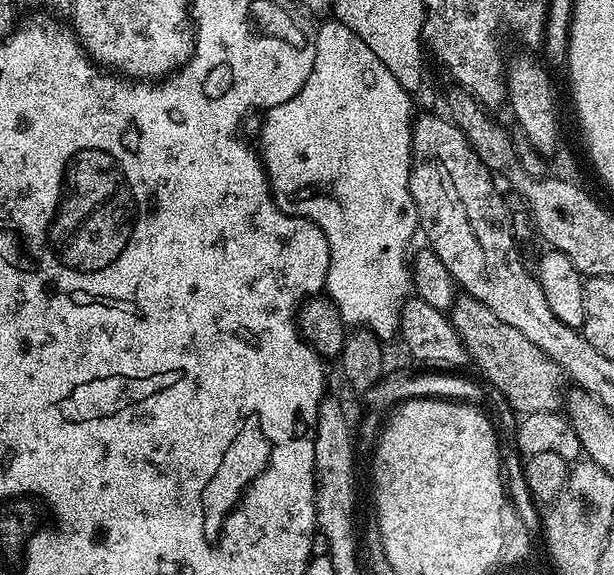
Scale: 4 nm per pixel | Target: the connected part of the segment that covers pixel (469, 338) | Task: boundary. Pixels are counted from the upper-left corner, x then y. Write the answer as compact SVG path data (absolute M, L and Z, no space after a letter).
M467 296L457 297L456 303L451 308L450 317L452 327L458 332L465 348L468 349L469 359L474 366L476 362L477 368L492 381L491 389L496 389L508 401L510 409L517 410L521 416L550 414L561 409L562 399L566 394L566 385L564 386L566 375L558 364L554 364L554 360L550 360L550 356L546 356L542 352L542 348L538 348L538 344L526 340L526 336L522 336L522 332L518 332L518 328L510 328L510 324L498 320L498 316L494 316L494 312L490 312L490 308L486 308L486 304Z

